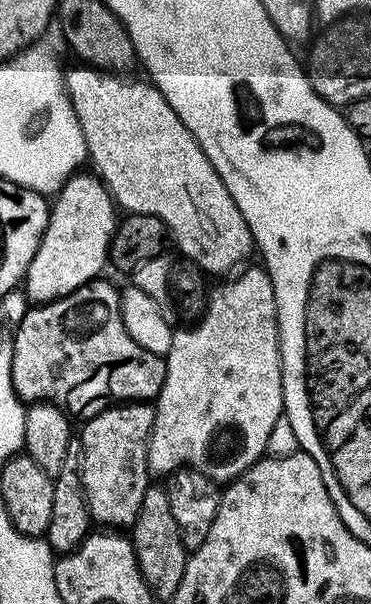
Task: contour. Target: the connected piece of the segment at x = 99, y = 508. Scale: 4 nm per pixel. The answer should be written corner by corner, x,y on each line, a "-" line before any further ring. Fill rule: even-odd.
151,401
126,402
113,404
83,423
84,431
78,434
80,475
93,523
101,522
104,528
131,528
134,524
150,485
148,437
155,415

